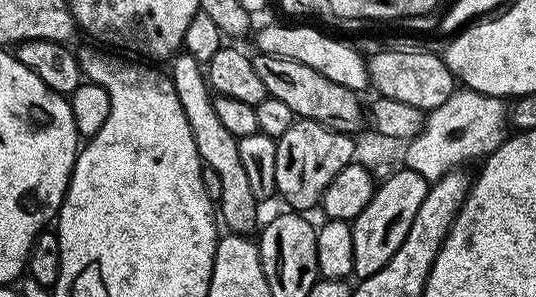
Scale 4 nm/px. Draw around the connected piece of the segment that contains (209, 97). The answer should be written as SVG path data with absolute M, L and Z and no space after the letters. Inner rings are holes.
M180 52L171 61L170 75L178 100L186 113L186 120L194 135L195 146L198 148L201 161L210 169L217 171L221 179L222 198L218 201L218 216L223 227L228 232L252 234L257 231L256 207L258 201L252 193L248 175L242 165L238 153L238 138L234 137L226 126L219 121L218 114L214 111L213 95L208 87L207 77L201 63L192 55ZM173 63L173 64L172 64Z

